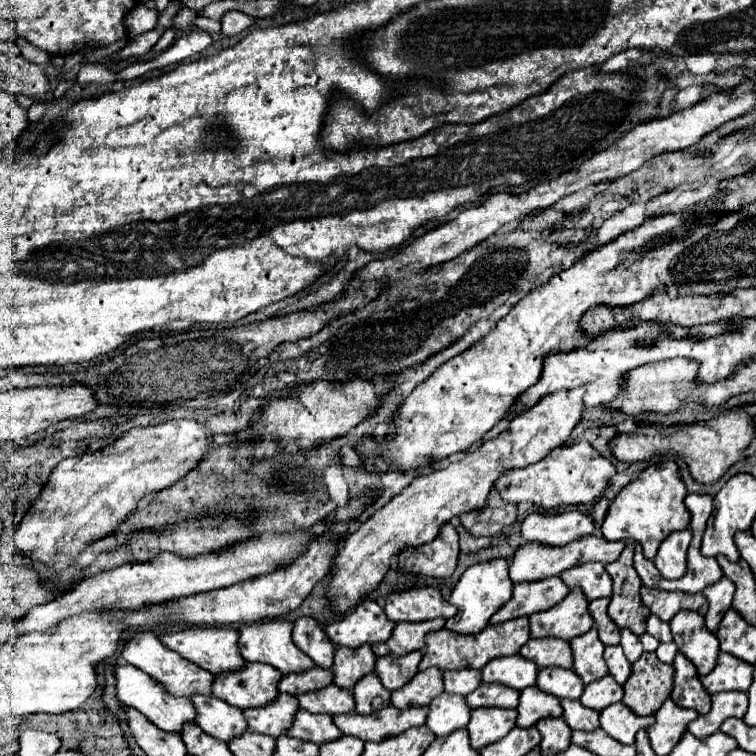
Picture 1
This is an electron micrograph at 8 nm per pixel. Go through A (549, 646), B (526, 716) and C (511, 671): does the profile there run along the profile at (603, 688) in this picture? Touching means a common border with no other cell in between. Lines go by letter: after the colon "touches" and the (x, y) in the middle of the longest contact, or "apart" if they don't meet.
A: apart
B: apart
C: apart

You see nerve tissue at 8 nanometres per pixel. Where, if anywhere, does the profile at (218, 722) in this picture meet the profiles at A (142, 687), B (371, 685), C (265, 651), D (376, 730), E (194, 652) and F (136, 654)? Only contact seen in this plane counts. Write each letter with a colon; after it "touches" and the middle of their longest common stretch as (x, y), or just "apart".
A: touches (195, 709)
B: apart
C: apart
D: apart
E: apart
F: touches (202, 694)

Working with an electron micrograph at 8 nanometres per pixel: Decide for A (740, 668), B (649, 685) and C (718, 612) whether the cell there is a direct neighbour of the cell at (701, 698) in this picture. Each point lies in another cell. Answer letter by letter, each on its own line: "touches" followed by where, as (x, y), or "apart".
A: touches (704, 687)
B: touches (672, 680)
C: apart

